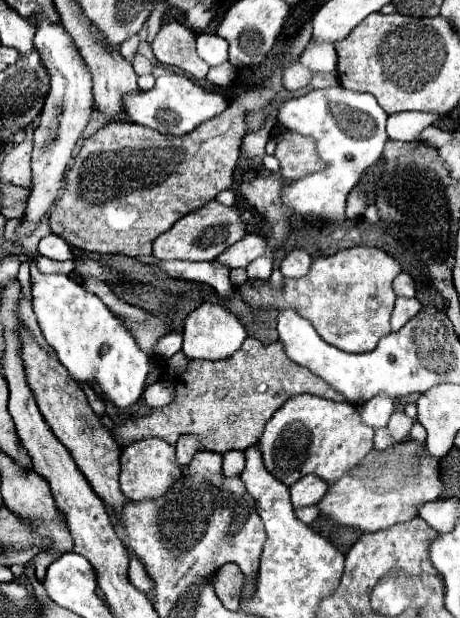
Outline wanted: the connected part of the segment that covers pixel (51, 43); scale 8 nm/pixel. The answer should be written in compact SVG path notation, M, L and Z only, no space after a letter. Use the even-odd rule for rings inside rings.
M38 23L34 35L34 47L42 55L46 69L50 71L50 93L46 97L38 129L34 131L34 151L32 151L32 173L34 183L30 187L30 199L24 215L24 223L20 227L22 235L28 235L36 229L38 221L46 215L46 211L54 205L58 191L64 183L64 173L68 169L68 161L72 159L72 149L82 135L90 113L92 113L92 79L90 71L86 71L86 63L74 47L72 37L60 23Z

